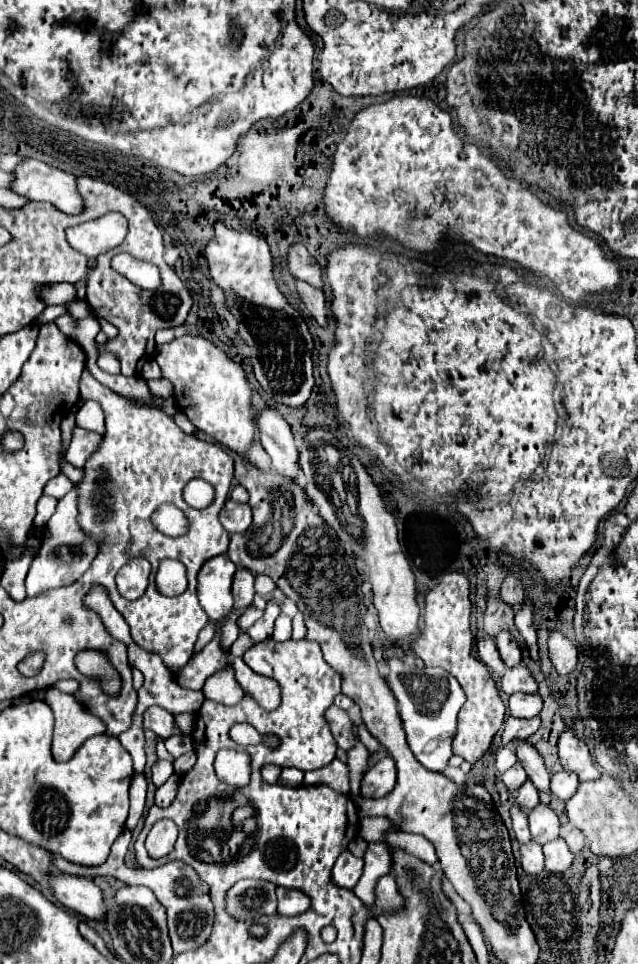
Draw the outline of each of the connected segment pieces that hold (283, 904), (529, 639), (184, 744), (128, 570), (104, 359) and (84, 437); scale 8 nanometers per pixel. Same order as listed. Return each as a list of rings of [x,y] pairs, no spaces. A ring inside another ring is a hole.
[[[277,888],[277,898],[279,898],[277,912],[285,914],[285,916],[295,916],[309,908],[309,898],[301,890]]]
[[[525,598],[523,606],[517,610],[515,626],[517,626],[517,630],[521,632],[521,636],[527,642],[529,656],[533,660],[539,660],[539,656],[537,656],[537,632],[535,632],[535,626],[533,626],[533,604],[531,604],[529,598]]]
[[[171,736],[165,740],[165,746],[173,758],[179,758],[193,748],[193,740],[189,736]]]
[[[131,560],[131,564],[125,564],[117,572],[117,590],[127,600],[137,600],[147,590],[147,578],[149,578],[151,566],[147,560]]]
[[[101,352],[97,364],[99,364],[99,368],[101,368],[103,372],[109,372],[109,374],[119,374],[119,372],[121,372],[117,356],[111,354],[111,352]]]
[[[75,426],[73,428],[73,438],[71,438],[71,444],[65,452],[65,462],[75,466],[75,468],[83,468],[83,464],[87,462],[87,458],[99,448],[101,444],[101,434],[97,432],[91,432],[91,430],[85,430],[85,428],[79,428]]]

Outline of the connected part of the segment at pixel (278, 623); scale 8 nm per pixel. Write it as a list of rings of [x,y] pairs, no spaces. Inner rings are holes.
[[[279,614],[279,618],[275,620],[273,640],[275,640],[275,642],[285,642],[285,640],[291,640],[291,618],[289,618],[289,616]]]

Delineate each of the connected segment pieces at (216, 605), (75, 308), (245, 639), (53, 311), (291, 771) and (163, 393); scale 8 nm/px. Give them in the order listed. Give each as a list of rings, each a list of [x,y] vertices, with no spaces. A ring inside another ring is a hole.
[[[215,556],[207,560],[197,574],[197,596],[201,608],[207,612],[211,622],[221,622],[233,608],[231,582],[235,574],[235,564],[225,556]]]
[[[73,300],[67,306],[69,306],[69,314],[75,316],[75,318],[79,318],[79,320],[85,318],[85,316],[91,316],[91,312],[93,312],[87,302],[79,302],[79,300]]]
[[[239,634],[239,638],[233,642],[231,646],[231,656],[243,656],[251,646],[255,646],[255,642],[247,636],[247,634]]]
[[[47,306],[43,310],[43,316],[39,316],[39,322],[53,322],[55,318],[59,318],[65,312],[67,312],[67,306]]]
[[[294,767],[283,768],[279,784],[285,786],[301,786],[303,783],[304,772]]]
[[[159,378],[159,380],[149,380],[147,384],[149,384],[151,392],[153,392],[155,396],[159,396],[159,398],[169,398],[169,396],[173,394],[173,384],[171,384],[171,382],[167,382],[165,378]]]

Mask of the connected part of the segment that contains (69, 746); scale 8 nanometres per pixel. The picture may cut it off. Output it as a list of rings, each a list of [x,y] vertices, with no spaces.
[[[51,688],[45,692],[45,702],[53,708],[55,714],[53,756],[59,762],[69,760],[87,738],[107,730],[95,714],[91,714],[83,704],[75,700],[75,696]]]

